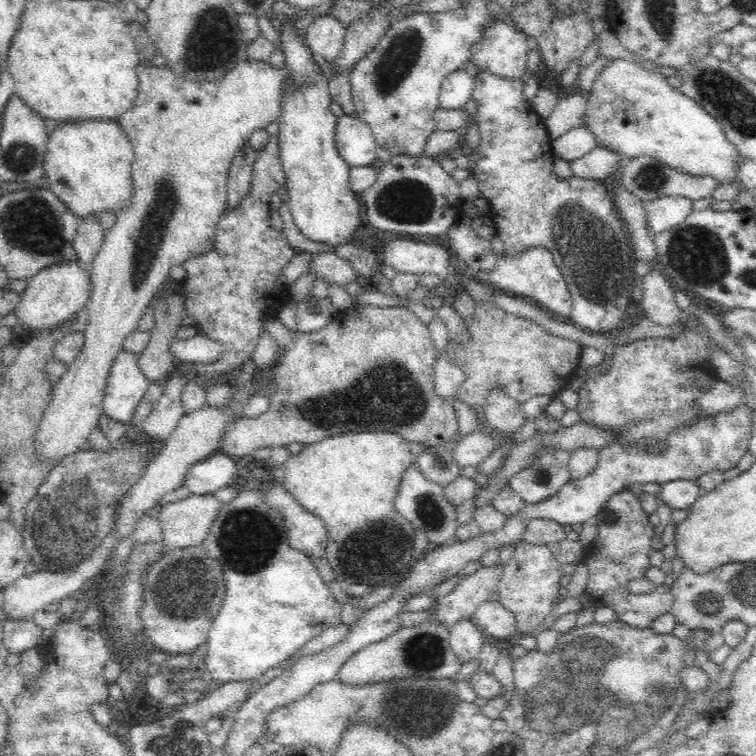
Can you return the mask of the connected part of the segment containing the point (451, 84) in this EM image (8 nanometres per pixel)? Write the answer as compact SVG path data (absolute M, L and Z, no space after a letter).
M464 69L447 76L439 91L440 107L446 110L463 110L464 105L471 100L475 88L475 76L468 74Z

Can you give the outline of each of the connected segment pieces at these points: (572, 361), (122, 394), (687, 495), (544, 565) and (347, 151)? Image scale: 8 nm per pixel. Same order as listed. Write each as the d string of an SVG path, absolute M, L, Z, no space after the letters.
M476 305L475 317L466 319L470 334L472 334L469 345L465 348L456 345L454 342L448 342L447 350L453 354L455 362L459 362L465 370L466 378L464 384L458 389L456 400L468 404L470 408L483 408L486 394L494 384L499 384L505 388L508 396L523 404L527 400L542 394L555 396L564 387L568 386L572 380L570 376L574 370L578 370L578 358L582 352L582 346L579 342L569 341L548 334L548 331L536 325L534 321L518 318L494 305Z
M120 350L114 356L103 396L103 412L111 419L128 424L136 406L152 384L139 365L139 354Z
M677 480L664 483L657 498L664 500L671 510L689 511L702 495L697 483Z
M522 540L516 545L516 552L504 568L497 592L498 601L516 617L517 636L540 630L552 611L562 576L561 566L547 546L532 546Z
M338 117L335 143L339 156L350 168L372 166L378 160L372 129L359 117Z

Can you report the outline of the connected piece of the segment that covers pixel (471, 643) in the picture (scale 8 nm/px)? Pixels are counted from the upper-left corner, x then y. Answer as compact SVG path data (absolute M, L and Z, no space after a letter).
M462 618L449 627L450 645L463 663L476 659L487 637L472 618Z

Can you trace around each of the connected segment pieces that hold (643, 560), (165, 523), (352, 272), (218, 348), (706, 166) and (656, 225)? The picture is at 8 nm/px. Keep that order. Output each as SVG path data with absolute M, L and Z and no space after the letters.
M624 490L618 492L618 494L614 494L606 502L602 511L597 515L597 519L598 537L588 548L584 557L585 569L588 570L588 586L583 598L600 603L601 606L612 608L618 620L625 622L628 626L637 629L652 628L652 622L656 618L660 618L662 614L671 612L673 604L671 588L660 584L654 592L645 595L635 594L628 590L628 584L631 581L644 579L646 572L651 568L648 554L653 550L651 542L655 538L655 534L653 527L648 521L648 515L643 512L636 494Z
M213 495L192 496L174 504L165 504L157 511L159 524L164 531L166 550L202 546L210 536L224 504Z
M318 253L311 262L309 272L318 278L324 278L325 282L346 286L352 280L358 280L358 272L350 265L350 260L345 256L338 257L336 253Z
M196 334L187 340L172 339L170 351L182 361L210 364L223 357L225 346L204 334Z
M624 58L609 60L609 64L598 74L586 96L584 126L592 131L598 145L616 152L624 160L651 157L683 174L713 178L716 186L736 183L738 187L741 184L739 175L742 166L746 164L746 158L742 157L734 143L728 140L718 121L692 98L679 91L674 82L665 76L650 72Z
M662 197L645 203L651 231L662 234L677 228L692 212L692 204L693 201L682 197Z

